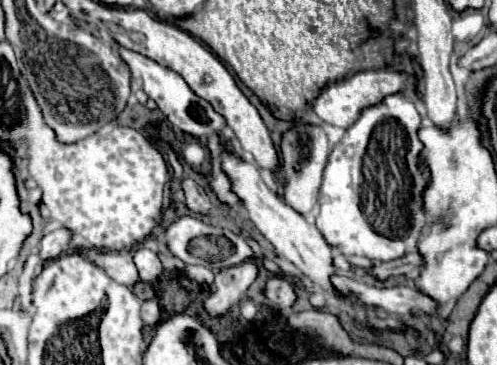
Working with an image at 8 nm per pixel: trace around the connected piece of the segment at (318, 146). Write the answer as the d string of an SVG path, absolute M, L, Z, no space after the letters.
M294 124L282 134L280 140L280 172L284 176L284 202L300 214L312 212L316 204L316 194L322 182L322 170L330 152L330 142L320 124Z

